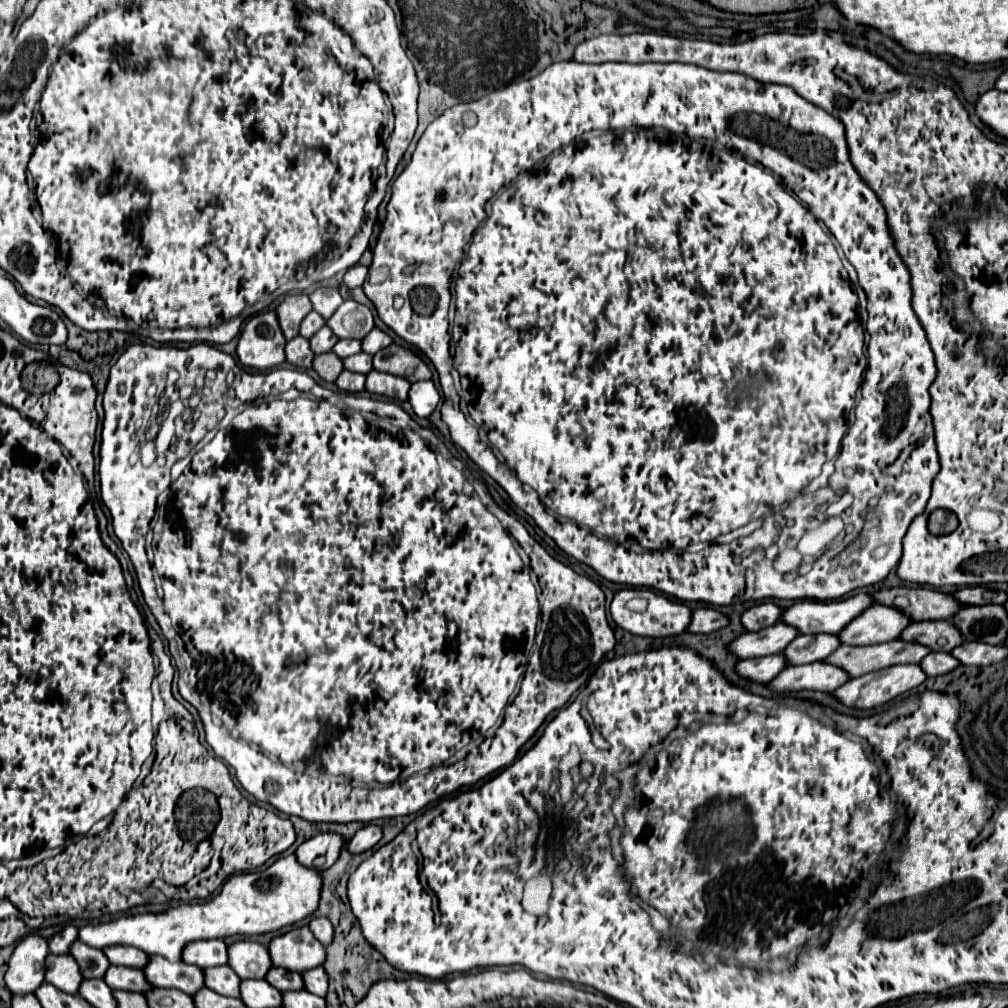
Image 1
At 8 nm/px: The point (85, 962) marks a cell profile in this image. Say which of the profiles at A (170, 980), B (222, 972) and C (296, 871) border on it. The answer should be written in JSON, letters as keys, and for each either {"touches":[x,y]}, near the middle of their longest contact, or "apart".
{"A":"apart","B":"apart","C":{"touches":[89,945]}}

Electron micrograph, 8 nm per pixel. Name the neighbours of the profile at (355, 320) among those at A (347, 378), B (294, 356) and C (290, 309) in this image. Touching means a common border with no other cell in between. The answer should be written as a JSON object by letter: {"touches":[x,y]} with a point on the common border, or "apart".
{"A":"apart","B":"apart","C":"apart"}

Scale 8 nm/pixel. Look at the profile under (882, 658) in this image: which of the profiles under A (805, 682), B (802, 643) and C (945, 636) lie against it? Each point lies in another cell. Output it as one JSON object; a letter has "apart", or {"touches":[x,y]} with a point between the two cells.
{"A":{"touches":[837,666]},"B":{"touches":[833,651]},"C":{"touches":[916,642]}}

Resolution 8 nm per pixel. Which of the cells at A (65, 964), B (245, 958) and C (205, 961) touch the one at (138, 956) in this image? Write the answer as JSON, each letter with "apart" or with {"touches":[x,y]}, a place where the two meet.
{"A":"apart","B":"apart","C":"apart"}

